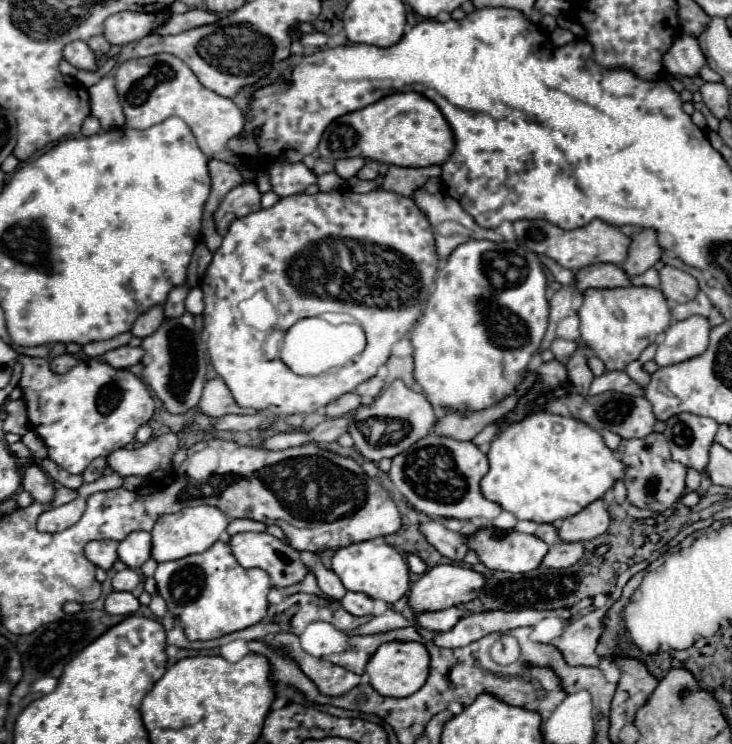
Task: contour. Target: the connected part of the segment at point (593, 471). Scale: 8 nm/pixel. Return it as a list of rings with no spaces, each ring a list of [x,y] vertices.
[[[544,409],[530,413],[522,421],[502,427],[502,431],[492,439],[486,457],[490,463],[490,471],[480,481],[482,495],[488,501],[498,503],[504,511],[510,511],[516,519],[528,519],[536,523],[554,523],[556,519],[576,515],[588,503],[600,499],[614,485],[614,481],[624,475],[624,465],[604,445],[602,435],[596,429],[574,417],[554,415]]]

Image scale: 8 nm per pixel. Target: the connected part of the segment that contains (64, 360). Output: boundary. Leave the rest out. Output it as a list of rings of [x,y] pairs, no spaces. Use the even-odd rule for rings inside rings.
[[[64,353],[64,355],[54,357],[54,359],[50,361],[50,367],[52,367],[52,371],[56,371],[56,373],[66,373],[66,371],[70,371],[74,365],[78,365],[78,363],[80,363],[78,357]]]

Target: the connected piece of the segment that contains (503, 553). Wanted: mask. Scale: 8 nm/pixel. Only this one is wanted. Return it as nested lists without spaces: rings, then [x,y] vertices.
[[[518,529],[508,531],[510,535],[502,535],[502,539],[494,539],[490,531],[478,531],[474,539],[468,539],[468,545],[488,569],[510,573],[534,571],[550,547],[534,535],[520,533]]]

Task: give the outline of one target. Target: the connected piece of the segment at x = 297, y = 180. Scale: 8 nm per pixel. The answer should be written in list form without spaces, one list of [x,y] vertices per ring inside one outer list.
[[[274,163],[270,167],[272,191],[286,197],[302,193],[308,185],[314,185],[316,175],[304,167],[304,163]]]

